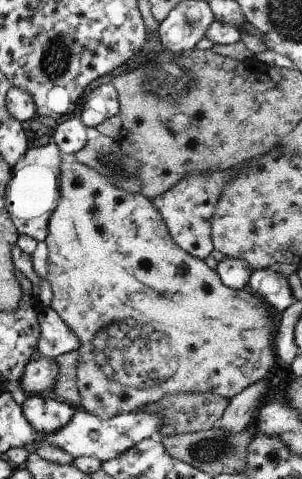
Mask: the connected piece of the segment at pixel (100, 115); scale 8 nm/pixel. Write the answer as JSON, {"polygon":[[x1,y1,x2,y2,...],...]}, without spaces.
{"polygon":[[111,84,90,90,82,99,81,120,86,127,98,127,103,121,119,113,119,95]]}

